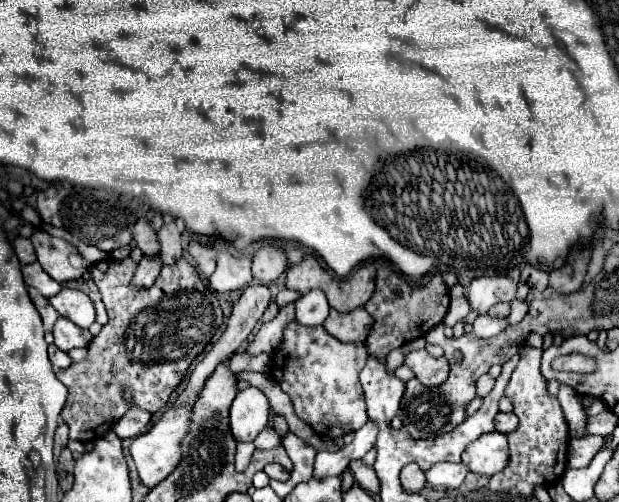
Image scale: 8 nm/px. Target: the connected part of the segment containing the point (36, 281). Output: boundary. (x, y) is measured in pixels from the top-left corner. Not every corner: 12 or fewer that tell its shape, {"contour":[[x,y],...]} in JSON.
{"contour":[[37,262],[23,266],[27,286],[47,298],[61,290],[61,284]]}

